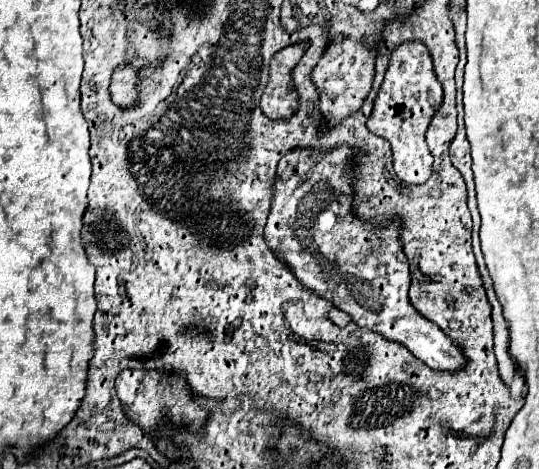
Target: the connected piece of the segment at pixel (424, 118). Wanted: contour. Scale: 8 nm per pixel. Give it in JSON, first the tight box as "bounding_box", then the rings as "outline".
{"bounding_box":[368,41,442,185],"outline":[[[408,41],[392,53],[392,61],[380,93],[374,101],[374,111],[368,117],[368,129],[392,143],[394,171],[408,185],[424,185],[430,179],[434,157],[424,141],[424,131],[434,115],[434,109],[442,103],[442,87],[436,81],[432,59],[420,41]]]}

